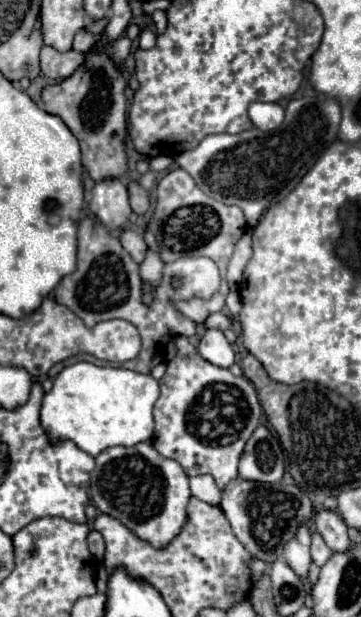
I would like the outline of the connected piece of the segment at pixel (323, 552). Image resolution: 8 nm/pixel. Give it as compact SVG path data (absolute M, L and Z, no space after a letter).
M314 532L314 534L312 534L312 560L314 560L318 566L322 566L330 556L332 556L332 550L326 546L324 538L322 538L318 532Z

